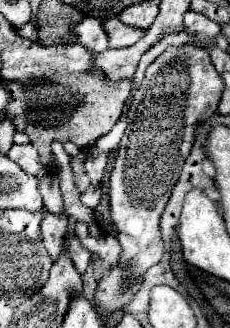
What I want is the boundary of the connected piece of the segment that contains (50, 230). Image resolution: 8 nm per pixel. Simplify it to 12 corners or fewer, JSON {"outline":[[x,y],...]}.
{"outline":[[45,211],[41,235],[51,259],[61,251],[67,213]]}

